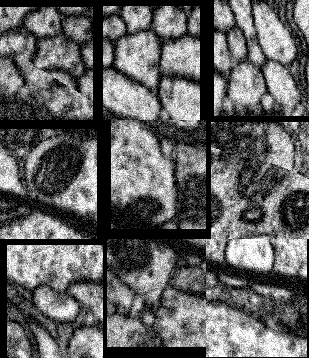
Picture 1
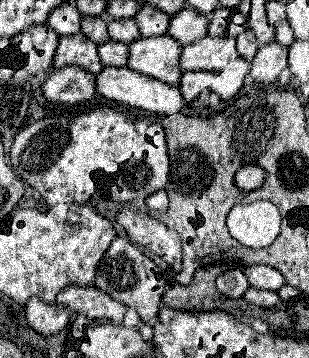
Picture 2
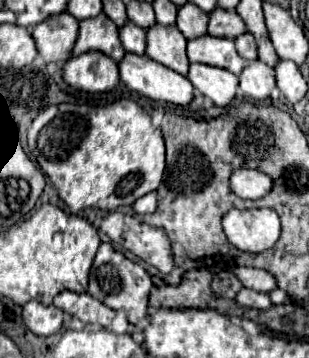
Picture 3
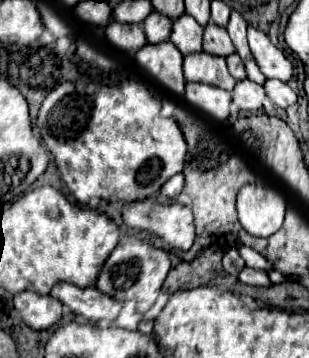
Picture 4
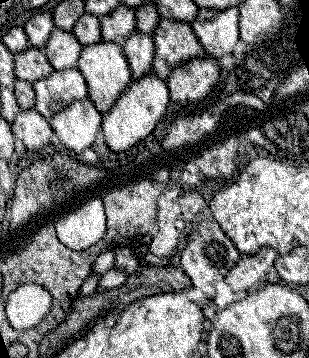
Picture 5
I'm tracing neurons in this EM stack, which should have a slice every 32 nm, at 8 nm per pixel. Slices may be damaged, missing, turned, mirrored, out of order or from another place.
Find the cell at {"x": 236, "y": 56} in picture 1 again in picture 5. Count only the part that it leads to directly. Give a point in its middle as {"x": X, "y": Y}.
{"x": 24, "y": 95}

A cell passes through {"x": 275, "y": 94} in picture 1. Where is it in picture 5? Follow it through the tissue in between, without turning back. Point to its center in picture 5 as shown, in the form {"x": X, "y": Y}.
{"x": 1, "y": 139}

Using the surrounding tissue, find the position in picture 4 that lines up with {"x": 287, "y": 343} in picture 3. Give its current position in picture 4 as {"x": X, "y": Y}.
{"x": 290, "y": 320}

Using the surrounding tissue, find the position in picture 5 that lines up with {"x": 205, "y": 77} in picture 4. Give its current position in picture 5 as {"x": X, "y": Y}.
{"x": 68, "y": 94}

